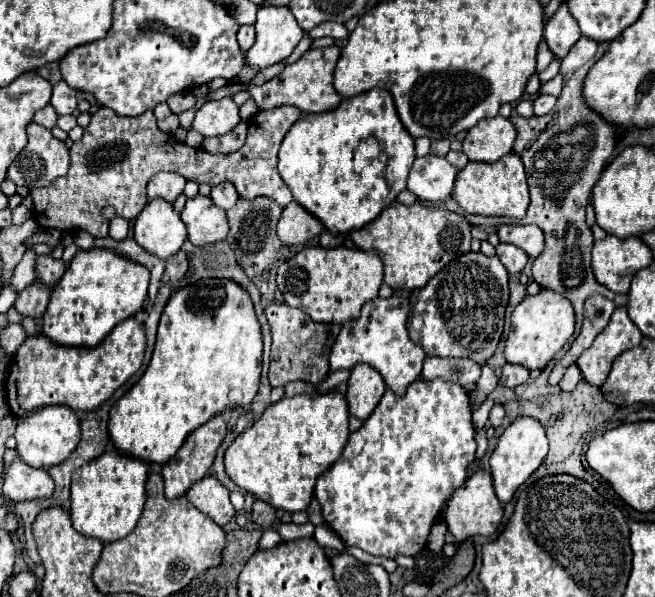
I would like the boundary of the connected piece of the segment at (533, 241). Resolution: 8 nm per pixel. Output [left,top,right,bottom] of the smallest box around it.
[498,226,544,258]

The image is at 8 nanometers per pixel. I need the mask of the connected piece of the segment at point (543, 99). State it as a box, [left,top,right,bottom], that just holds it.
[534,96,556,116]

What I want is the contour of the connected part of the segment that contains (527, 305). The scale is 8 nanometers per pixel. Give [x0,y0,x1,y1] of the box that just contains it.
[504,290,574,370]

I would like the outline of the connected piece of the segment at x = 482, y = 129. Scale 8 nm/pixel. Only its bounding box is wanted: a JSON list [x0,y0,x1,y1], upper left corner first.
[464,118,516,162]

